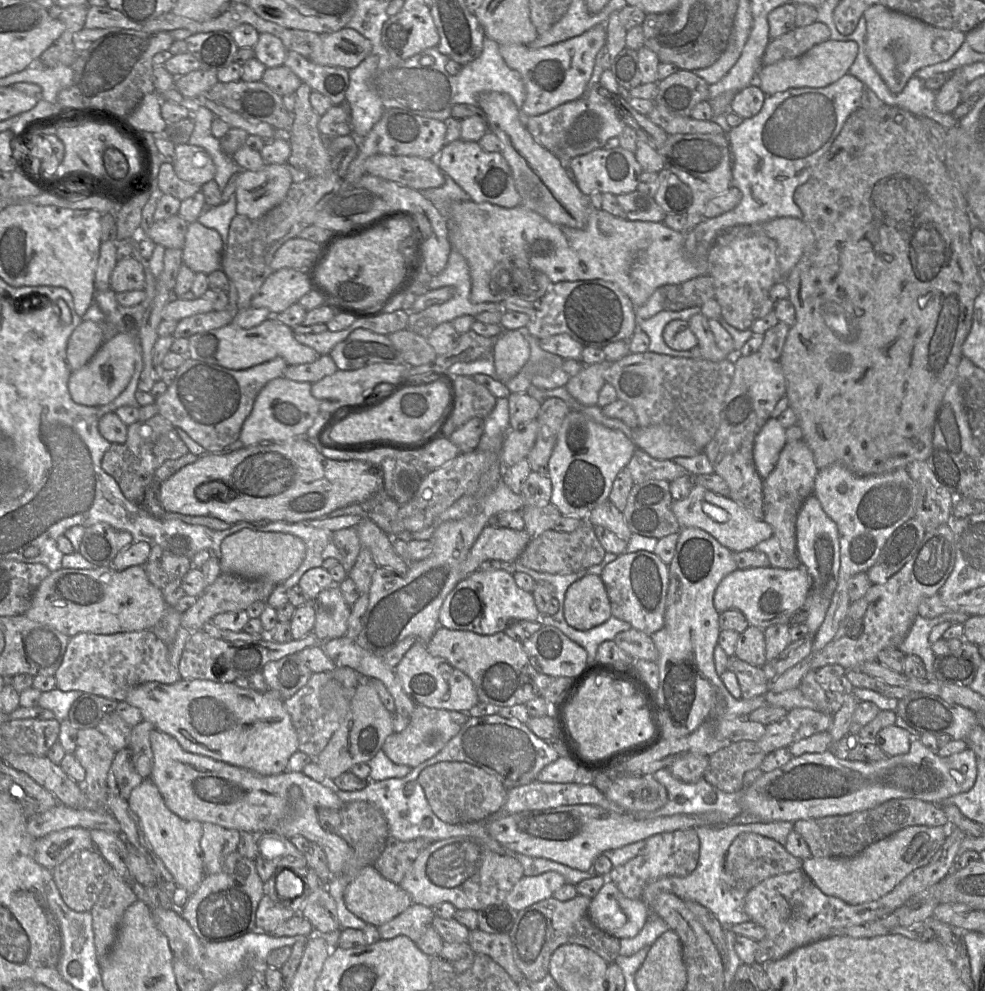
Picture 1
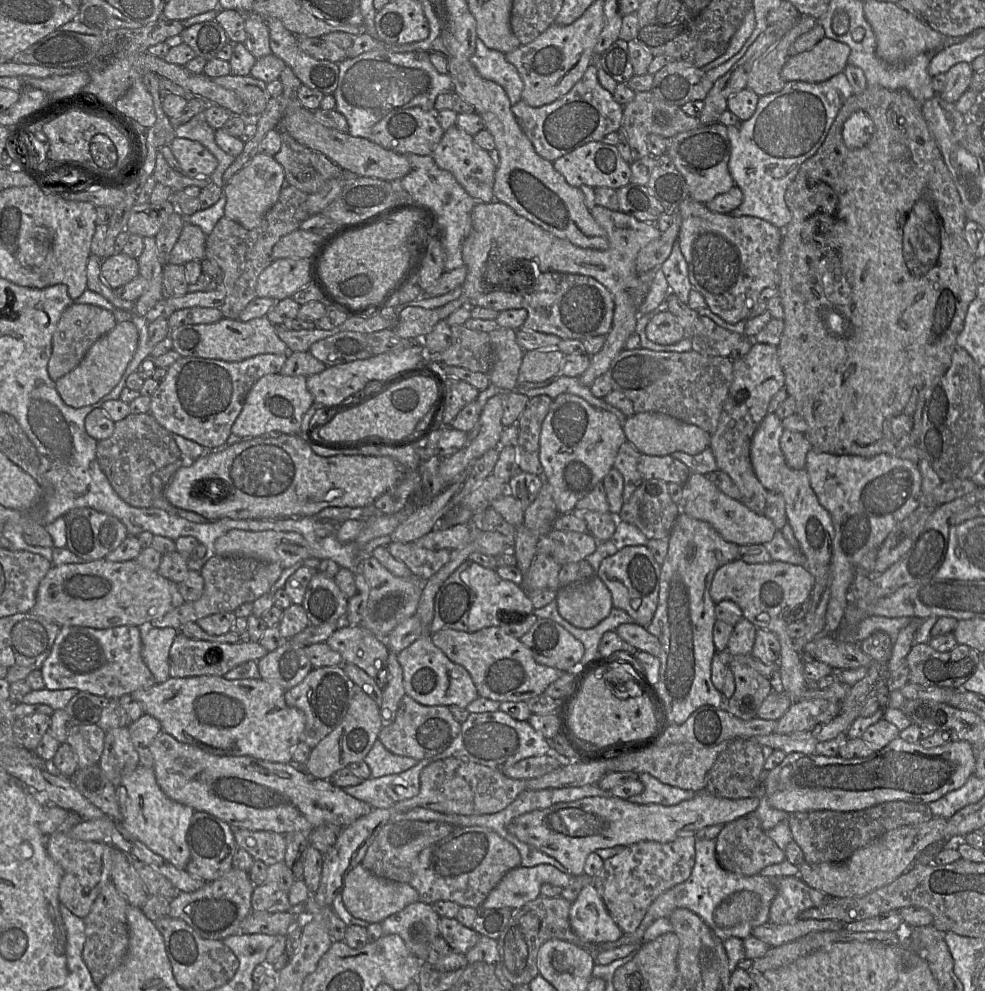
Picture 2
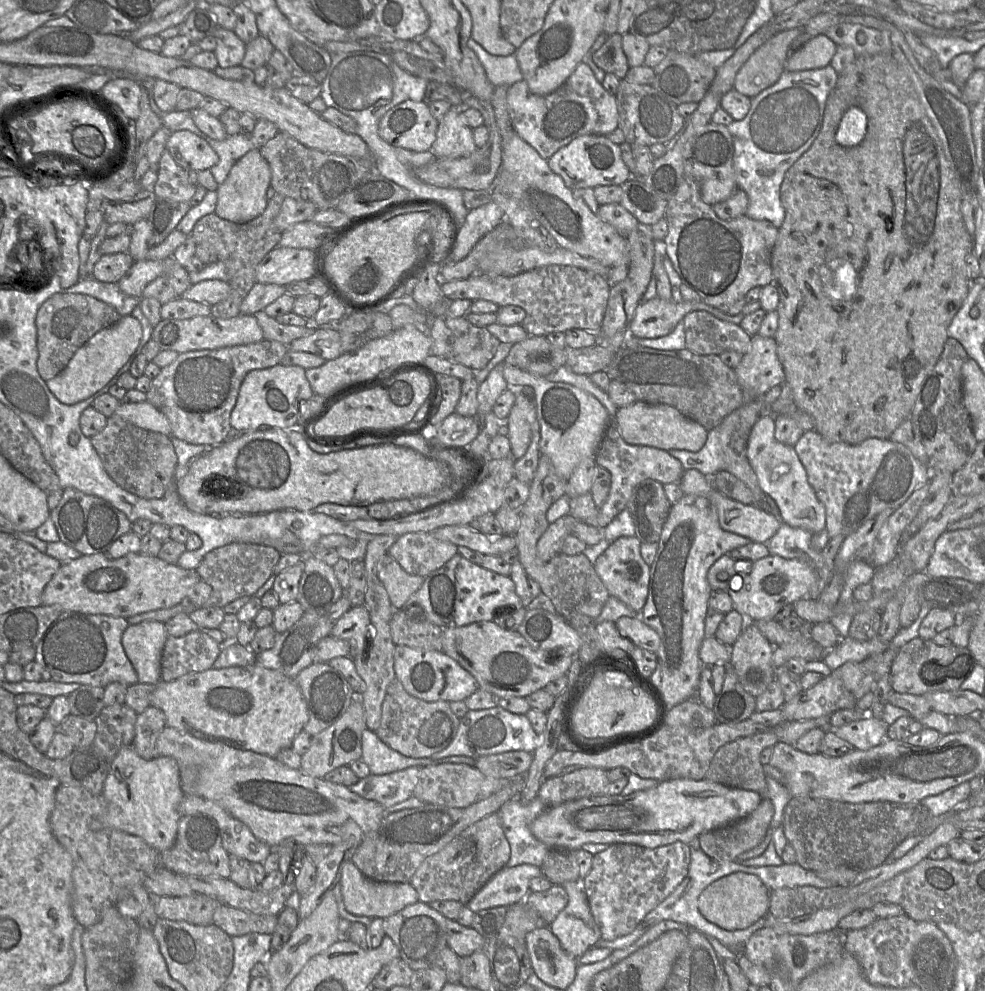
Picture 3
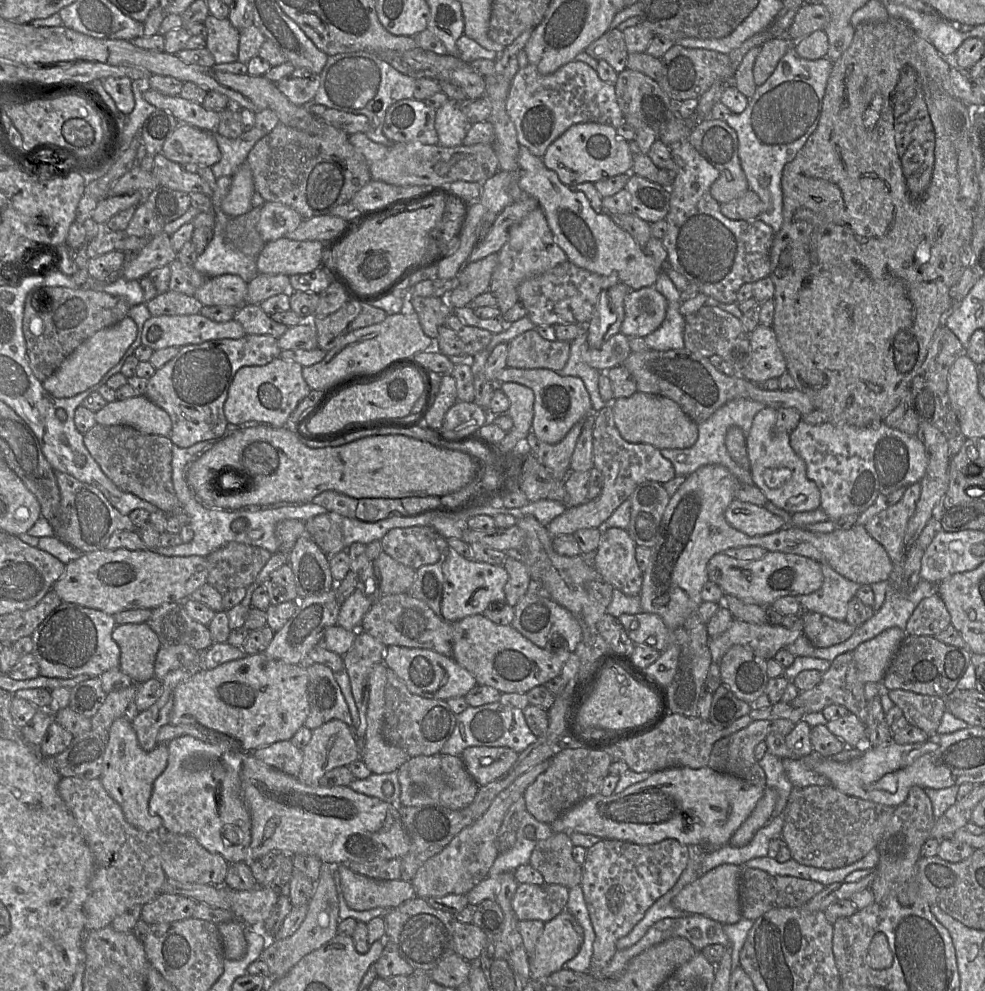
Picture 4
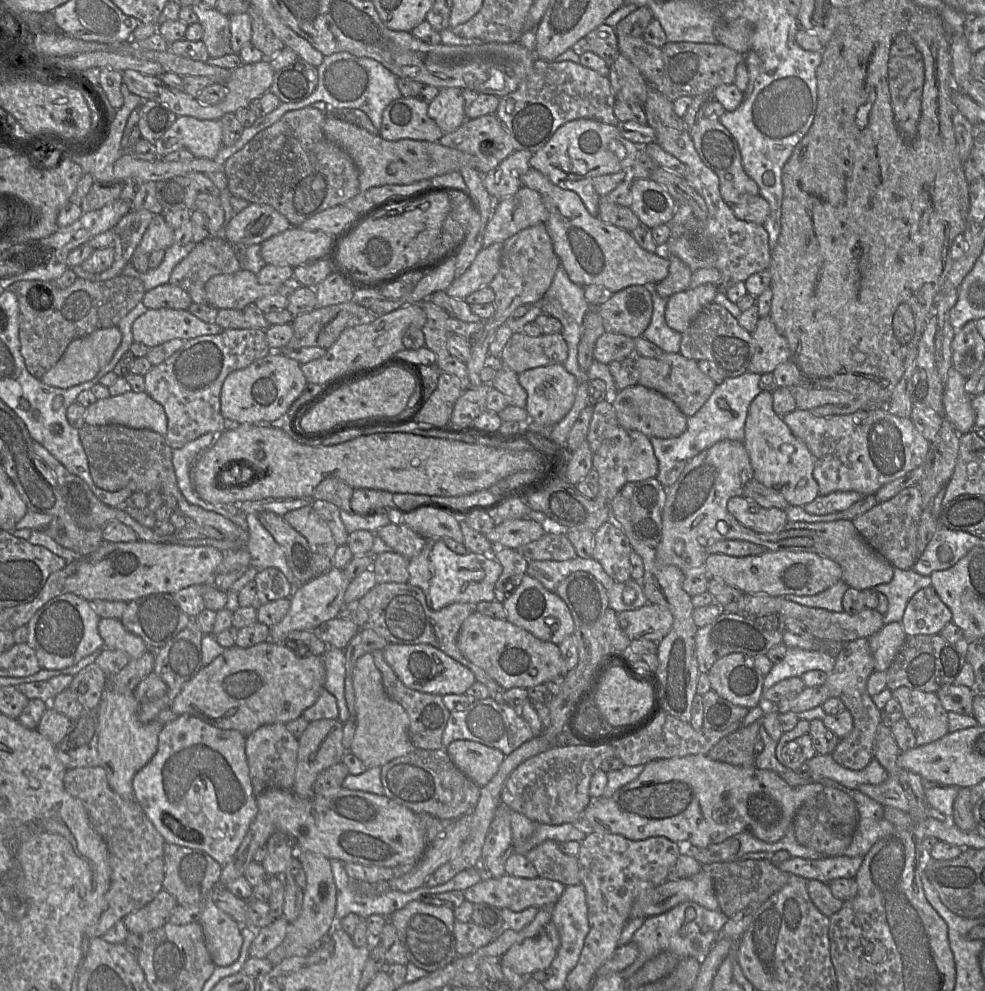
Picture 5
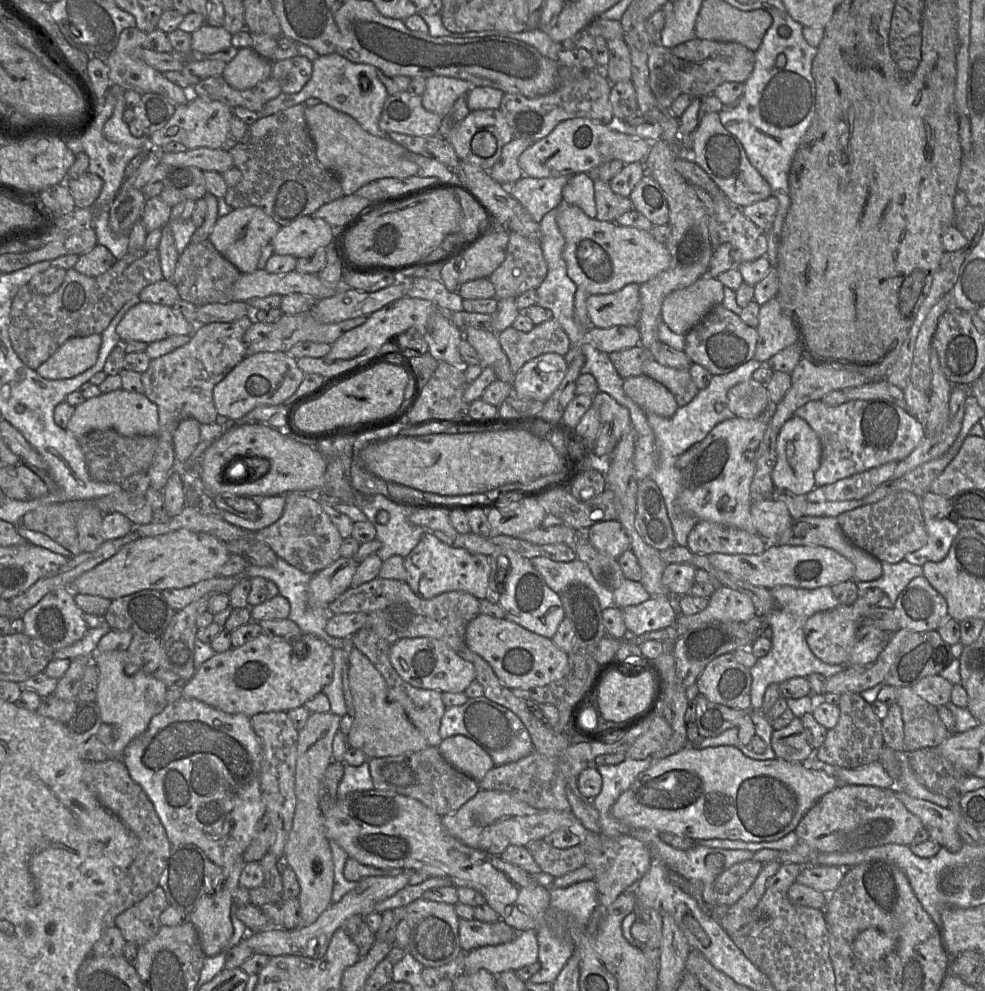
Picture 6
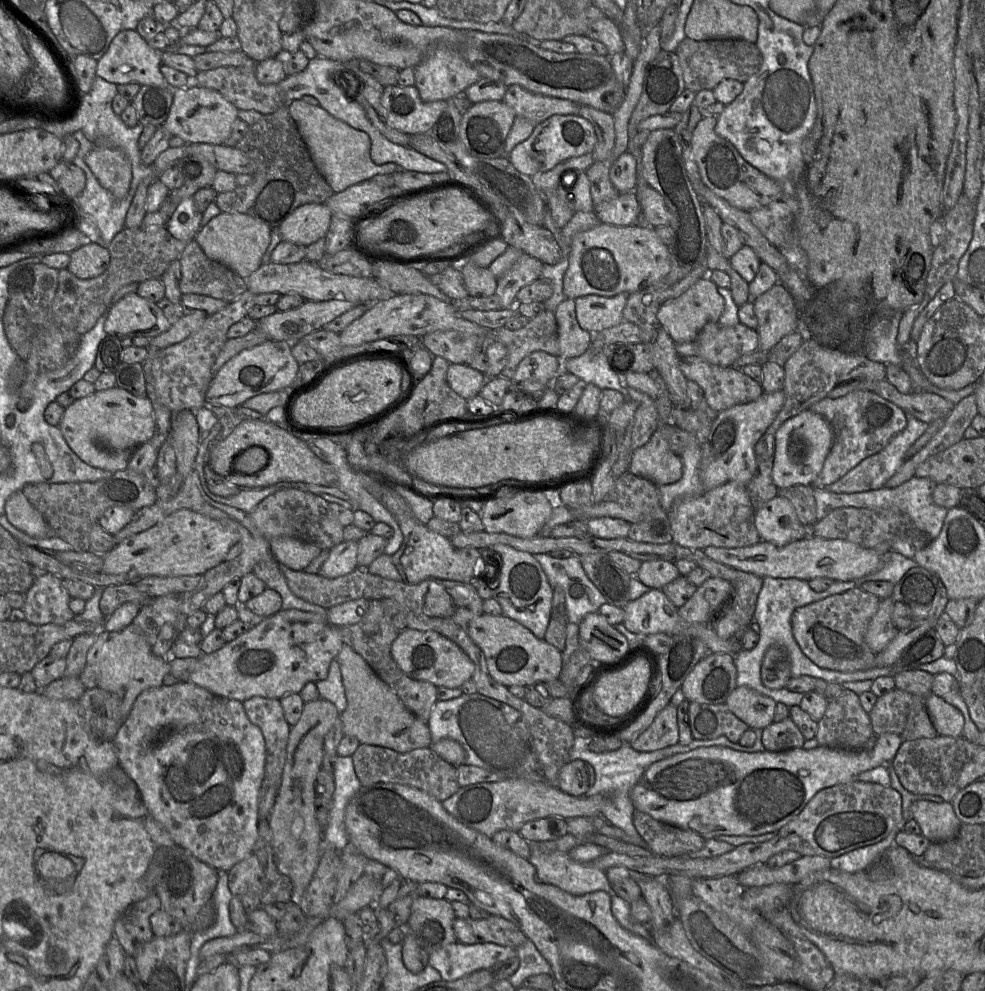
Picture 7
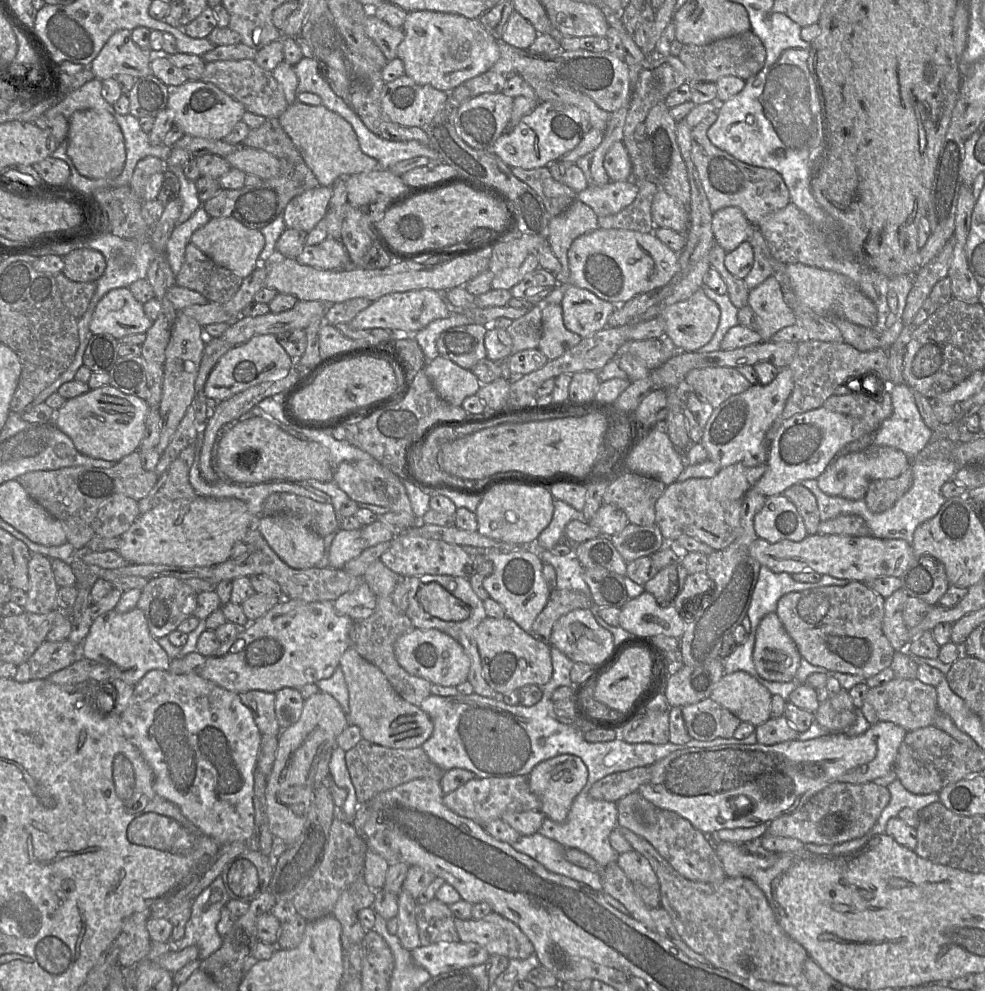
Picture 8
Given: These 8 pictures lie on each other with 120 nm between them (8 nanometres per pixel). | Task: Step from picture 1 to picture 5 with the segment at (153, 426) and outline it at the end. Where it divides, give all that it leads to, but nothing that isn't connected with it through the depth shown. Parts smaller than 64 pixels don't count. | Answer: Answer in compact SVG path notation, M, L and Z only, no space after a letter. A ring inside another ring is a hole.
M84 425L79 429L79 438L86 453L89 471L94 484L109 492L116 492L122 489L129 489L132 492L159 491L164 499L164 504L173 512L181 514L189 524L195 524L198 530L208 538L230 541L237 544L242 549L247 549L249 532L215 512L206 511L198 506L190 504L182 495L174 467L172 464L172 449L168 446L165 437L148 429L133 429L123 425Z

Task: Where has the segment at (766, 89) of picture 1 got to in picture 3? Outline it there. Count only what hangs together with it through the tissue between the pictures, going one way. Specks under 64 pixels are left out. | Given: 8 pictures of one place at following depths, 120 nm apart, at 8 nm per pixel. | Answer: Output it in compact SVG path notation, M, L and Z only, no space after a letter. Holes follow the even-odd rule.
M819 34L790 53L785 70L794 72L826 67L830 65L836 50L837 45L828 36Z

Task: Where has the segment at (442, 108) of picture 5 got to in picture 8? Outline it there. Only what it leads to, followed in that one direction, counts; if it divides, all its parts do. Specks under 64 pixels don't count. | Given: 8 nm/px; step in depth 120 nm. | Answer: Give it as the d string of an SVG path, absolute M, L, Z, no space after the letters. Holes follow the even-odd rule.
M418 10L407 12L402 26L404 38L397 50L405 74L417 84L451 92L488 70L500 57L499 40L491 36L477 19L458 14Z

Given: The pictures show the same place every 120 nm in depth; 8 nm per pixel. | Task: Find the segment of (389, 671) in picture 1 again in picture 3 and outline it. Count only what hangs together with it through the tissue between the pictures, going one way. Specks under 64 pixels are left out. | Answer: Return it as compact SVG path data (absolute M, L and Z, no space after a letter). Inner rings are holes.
M365 605L351 607L339 618L331 630L331 635L345 640L350 646L349 657L361 656L370 639L370 614Z

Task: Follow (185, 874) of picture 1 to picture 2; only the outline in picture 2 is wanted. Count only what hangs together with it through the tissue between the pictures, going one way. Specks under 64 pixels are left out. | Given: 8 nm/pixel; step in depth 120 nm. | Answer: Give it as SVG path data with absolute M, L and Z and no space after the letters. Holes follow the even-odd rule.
M139 765L126 775L116 787L122 826L150 850L159 854L177 869L185 870L191 852L187 842L187 833L195 812L190 806L170 799L156 781L154 769Z

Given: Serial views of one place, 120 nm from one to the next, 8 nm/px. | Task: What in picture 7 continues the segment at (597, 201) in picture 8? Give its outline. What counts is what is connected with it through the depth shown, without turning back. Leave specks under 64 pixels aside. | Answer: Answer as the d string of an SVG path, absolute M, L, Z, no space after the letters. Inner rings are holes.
M634 192L620 193L612 200L595 205L593 212L602 223L630 226L639 221L640 204Z

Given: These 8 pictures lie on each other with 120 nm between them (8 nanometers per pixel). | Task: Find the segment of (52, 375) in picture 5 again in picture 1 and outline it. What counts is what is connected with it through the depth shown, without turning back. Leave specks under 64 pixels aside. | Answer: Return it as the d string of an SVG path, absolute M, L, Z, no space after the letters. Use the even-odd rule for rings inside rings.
M117 333L104 341L96 354L77 371L72 371L68 390L72 400L79 405L101 406L115 400L129 384L136 362L136 339Z

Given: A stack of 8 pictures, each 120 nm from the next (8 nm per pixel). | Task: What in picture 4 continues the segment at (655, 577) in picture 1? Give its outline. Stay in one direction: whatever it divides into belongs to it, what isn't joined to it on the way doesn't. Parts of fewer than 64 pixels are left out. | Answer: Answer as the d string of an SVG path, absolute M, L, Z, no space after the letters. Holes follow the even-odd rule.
M609 528L601 533L593 558L594 568L613 589L639 596L643 572L635 558L636 544L626 529Z

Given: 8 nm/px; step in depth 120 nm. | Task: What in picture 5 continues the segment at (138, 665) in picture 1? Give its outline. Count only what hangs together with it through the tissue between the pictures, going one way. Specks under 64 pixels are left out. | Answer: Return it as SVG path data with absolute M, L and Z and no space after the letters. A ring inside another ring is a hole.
M64 592L41 607L31 618L28 627L27 643L36 653L41 669L60 670L77 664L83 658L96 650L104 648L104 641L98 630L101 617L96 613L88 601L70 593Z

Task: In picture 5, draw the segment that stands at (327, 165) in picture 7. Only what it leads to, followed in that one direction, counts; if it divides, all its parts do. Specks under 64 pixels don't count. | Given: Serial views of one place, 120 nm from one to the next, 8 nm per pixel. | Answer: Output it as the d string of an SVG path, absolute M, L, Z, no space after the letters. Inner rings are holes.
M328 114L323 124L323 132L329 141L341 147L353 159L359 173L360 193L364 193L371 187L392 184L406 185L420 180L433 179L450 172L460 172L465 167L475 168L475 159L473 156L457 149L443 146L439 142L412 139L385 140L380 134L371 134L357 125L342 121Z

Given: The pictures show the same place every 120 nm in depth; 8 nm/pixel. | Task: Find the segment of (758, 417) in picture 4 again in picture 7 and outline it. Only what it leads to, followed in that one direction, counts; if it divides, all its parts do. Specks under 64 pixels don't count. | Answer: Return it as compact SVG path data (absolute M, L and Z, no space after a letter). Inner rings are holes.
M810 409L784 422L777 430L775 440L772 479L776 487L780 490L795 485L812 485L822 471L833 441L830 424Z

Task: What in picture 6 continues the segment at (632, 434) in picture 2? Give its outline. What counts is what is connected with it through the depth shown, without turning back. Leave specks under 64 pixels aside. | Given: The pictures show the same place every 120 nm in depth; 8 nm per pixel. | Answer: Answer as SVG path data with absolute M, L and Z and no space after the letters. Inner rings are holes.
M646 375L624 379L623 390L645 413L669 418L679 408L673 394Z

